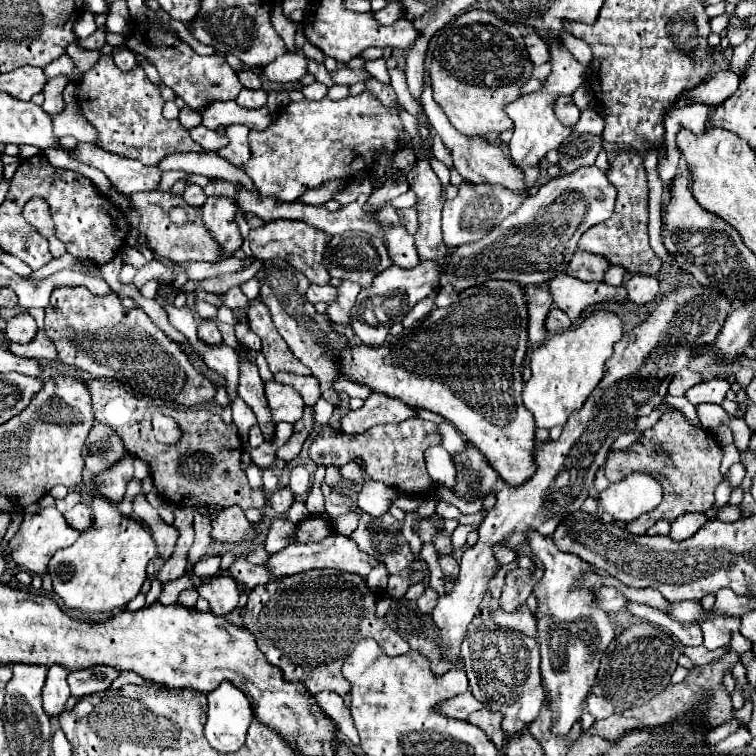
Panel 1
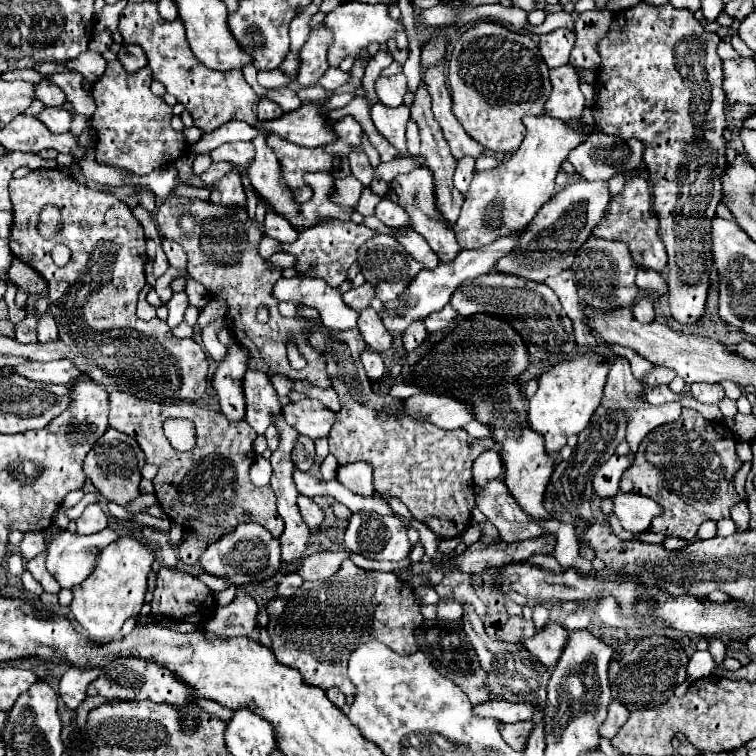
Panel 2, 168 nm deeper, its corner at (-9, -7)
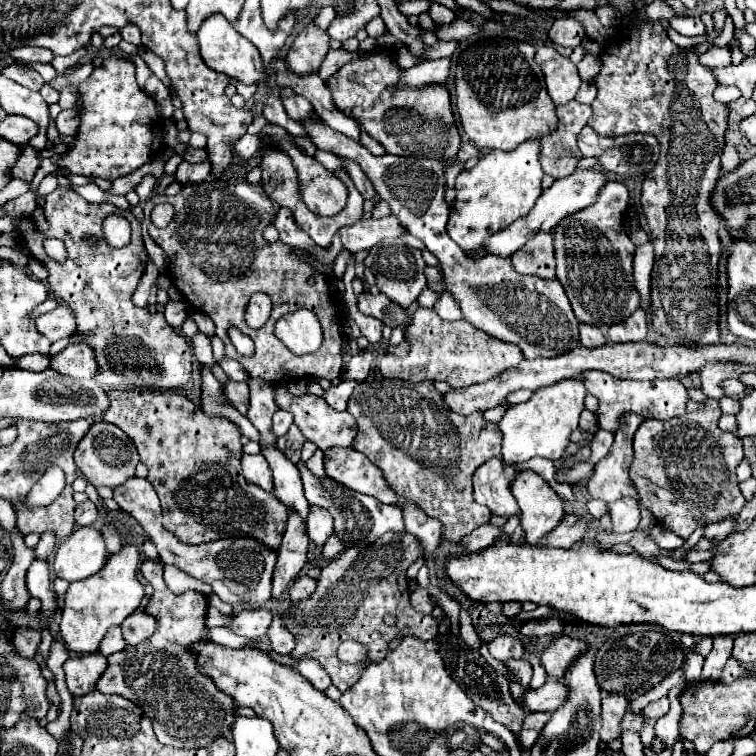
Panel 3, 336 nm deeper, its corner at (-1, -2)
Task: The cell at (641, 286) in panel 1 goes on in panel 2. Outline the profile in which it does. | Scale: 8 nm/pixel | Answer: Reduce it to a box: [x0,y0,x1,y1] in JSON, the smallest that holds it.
[633,298,655,322]

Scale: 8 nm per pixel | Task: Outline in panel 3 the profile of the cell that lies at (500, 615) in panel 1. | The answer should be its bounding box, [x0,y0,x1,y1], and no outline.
[541,635,587,679]

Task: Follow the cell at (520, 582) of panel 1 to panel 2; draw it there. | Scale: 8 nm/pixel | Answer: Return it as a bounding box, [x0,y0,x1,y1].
[501,618,535,644]

